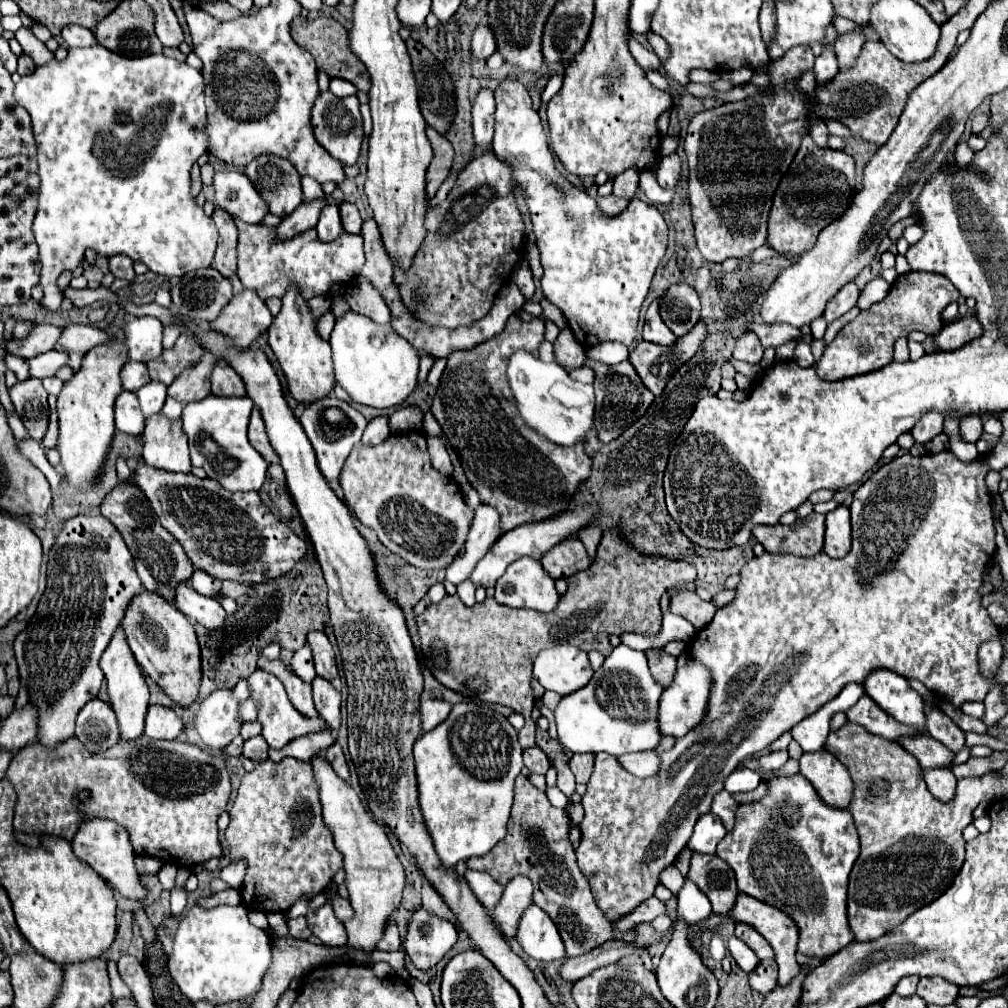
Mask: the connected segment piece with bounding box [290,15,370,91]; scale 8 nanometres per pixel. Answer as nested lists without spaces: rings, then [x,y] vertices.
[[[296,17],[290,25],[292,31],[292,39],[306,51],[312,53],[312,57],[316,59],[318,69],[322,69],[328,77],[340,77],[350,81],[352,85],[356,85],[360,91],[368,91],[370,89],[370,77],[368,71],[364,69],[364,63],[360,63],[356,59],[356,55],[350,51],[348,47],[348,31],[344,29],[342,23],[338,23],[332,17],[318,17],[318,19],[306,19],[306,17]]]

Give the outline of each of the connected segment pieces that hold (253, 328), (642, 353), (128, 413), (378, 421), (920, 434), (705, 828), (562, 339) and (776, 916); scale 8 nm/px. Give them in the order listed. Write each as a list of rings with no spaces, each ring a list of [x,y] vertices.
[[[244,289],[232,297],[216,321],[210,323],[210,329],[228,335],[238,347],[248,347],[254,339],[268,331],[270,323],[272,315],[266,303],[258,297],[256,291]]]
[[[700,319],[694,325],[694,329],[688,335],[680,337],[672,347],[648,341],[638,343],[638,347],[630,353],[630,363],[634,365],[642,383],[654,395],[660,395],[670,377],[678,371],[680,365],[684,365],[694,357],[694,353],[700,349],[700,343],[704,343],[706,337],[708,337],[708,323]]]
[[[122,391],[114,405],[116,429],[128,435],[140,435],[144,431],[144,417],[138,409],[138,399],[132,391]]]
[[[380,415],[380,417],[374,417],[364,435],[362,435],[362,443],[364,445],[378,445],[382,443],[386,437],[390,435],[390,425],[388,425],[388,415]]]
[[[930,411],[920,419],[920,423],[910,433],[912,433],[916,445],[924,447],[932,437],[942,433],[942,427],[944,427],[944,417],[938,411]]]
[[[706,813],[696,821],[692,839],[688,841],[688,849],[694,853],[714,855],[716,845],[724,839],[724,835],[726,835],[726,829],[724,829],[720,817],[716,817],[714,813]]]
[[[570,329],[560,331],[558,339],[554,341],[554,357],[566,371],[578,369],[578,367],[582,367],[586,363],[586,351],[574,339]]]
[[[738,895],[736,905],[732,909],[732,917],[736,921],[748,921],[748,925],[752,925],[762,937],[766,937],[766,941],[772,945],[774,953],[776,953],[776,963],[778,963],[778,985],[786,985],[790,983],[796,975],[798,975],[798,961],[796,961],[796,945],[798,945],[798,931],[796,931],[796,923],[780,909],[772,907],[772,905],[764,905],[762,901],[756,901],[748,895]]]

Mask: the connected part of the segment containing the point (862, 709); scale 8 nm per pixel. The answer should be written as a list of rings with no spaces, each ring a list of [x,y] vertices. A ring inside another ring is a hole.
[[[862,695],[858,703],[850,707],[846,711],[846,717],[848,721],[868,729],[868,733],[890,739],[890,741],[898,741],[900,737],[910,737],[916,733],[910,727],[900,725],[898,721],[892,721],[892,717],[888,717],[868,695]]]

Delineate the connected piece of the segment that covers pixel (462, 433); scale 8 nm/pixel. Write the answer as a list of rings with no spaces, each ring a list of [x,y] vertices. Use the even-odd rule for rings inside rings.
[[[512,315],[502,333],[476,345],[472,351],[454,351],[448,355],[448,367],[440,379],[440,387],[430,409],[482,503],[500,511],[504,531],[558,515],[566,509],[576,487],[590,475],[592,459],[584,453],[582,443],[576,443],[574,449],[566,451],[534,433],[520,419],[510,393],[506,381],[510,355],[516,349],[528,349],[536,355],[542,341],[542,319],[520,321]]]

